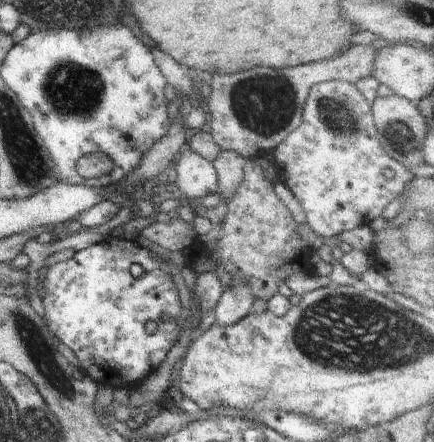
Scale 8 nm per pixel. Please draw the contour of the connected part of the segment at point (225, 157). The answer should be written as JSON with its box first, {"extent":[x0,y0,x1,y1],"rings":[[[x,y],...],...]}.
{"extent":[213,150,247,204],"rings":[[[221,150],[220,154],[213,160],[218,178],[217,193],[222,197],[222,203],[228,204],[228,200],[238,190],[242,178],[244,178],[244,165],[247,159],[234,151]]]}

